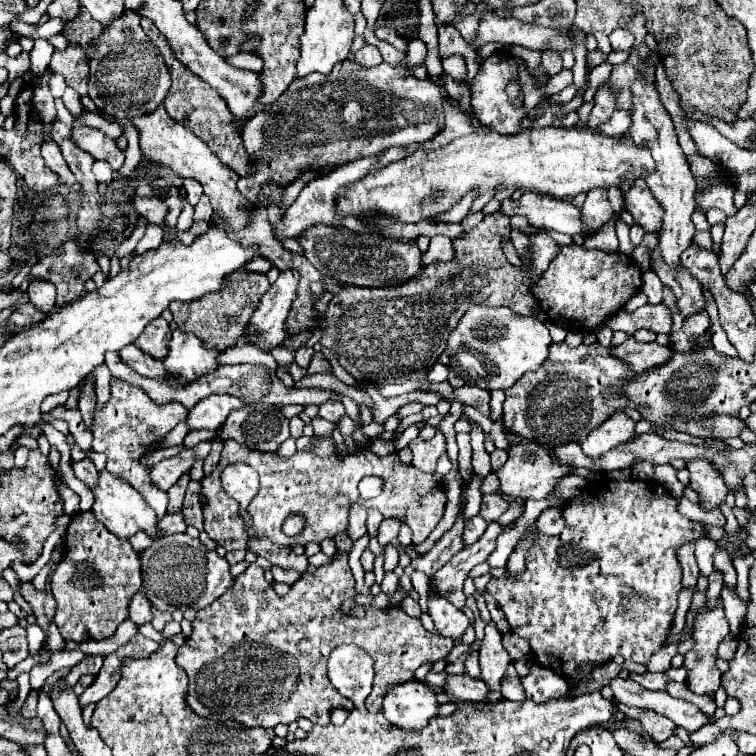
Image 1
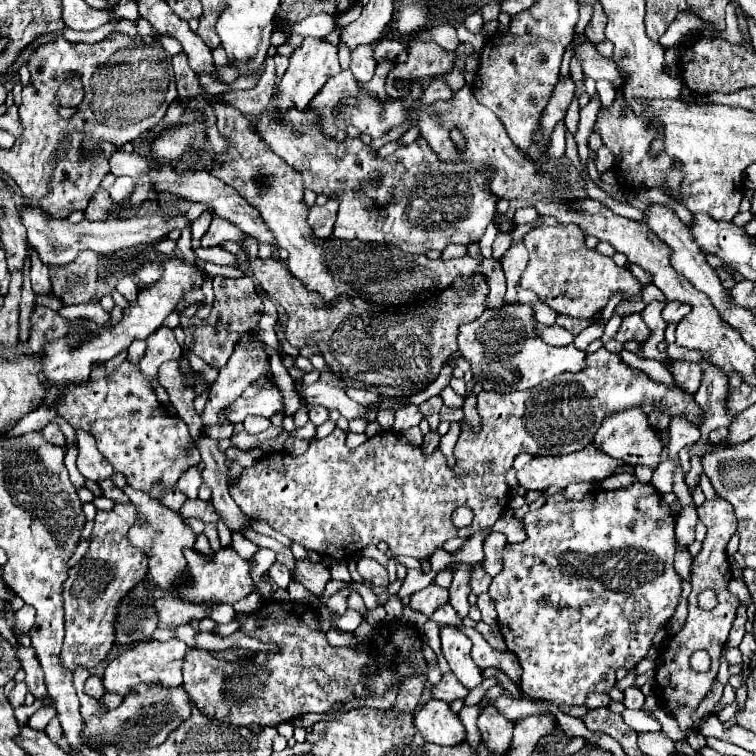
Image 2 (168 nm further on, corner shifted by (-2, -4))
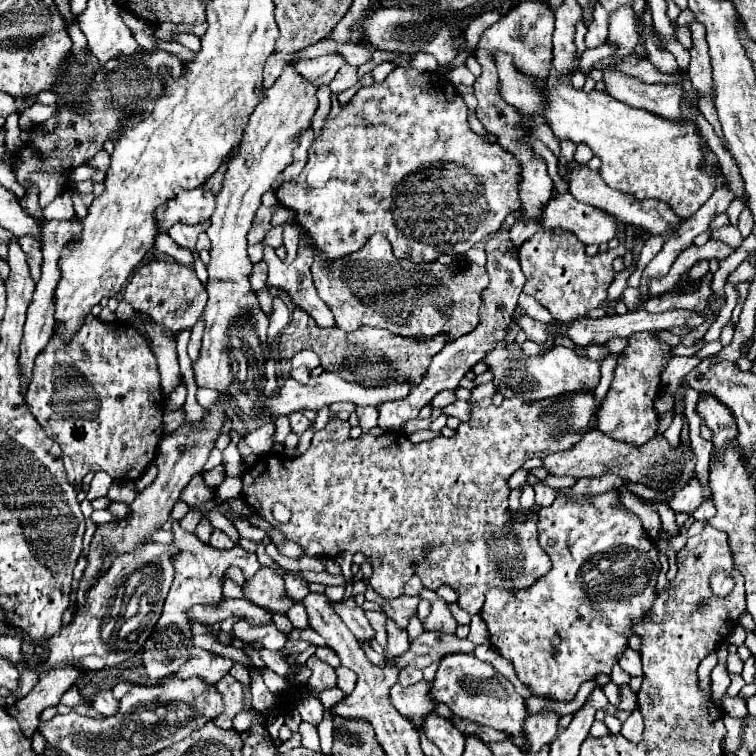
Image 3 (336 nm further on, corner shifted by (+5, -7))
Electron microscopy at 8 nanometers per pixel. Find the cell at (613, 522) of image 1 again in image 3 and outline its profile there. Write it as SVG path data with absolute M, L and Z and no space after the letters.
M614 490L586 496L558 496L548 508L540 508L538 516L540 546L550 556L552 570L528 590L490 590L480 616L488 626L492 646L512 660L518 678L536 696L574 700L580 684L592 680L598 672L610 674L628 648L626 638L632 634L632 616L644 614L656 598L660 554L642 528L640 518L618 502Z

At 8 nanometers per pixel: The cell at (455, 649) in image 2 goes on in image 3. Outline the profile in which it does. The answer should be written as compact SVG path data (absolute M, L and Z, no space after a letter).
M450 654L442 658L436 678L430 684L430 698L438 704L446 704L458 718L474 720L504 732L524 754L528 754L530 748L522 736L522 724L528 716L526 700L514 690L510 680L494 670L492 664L486 664L472 654Z

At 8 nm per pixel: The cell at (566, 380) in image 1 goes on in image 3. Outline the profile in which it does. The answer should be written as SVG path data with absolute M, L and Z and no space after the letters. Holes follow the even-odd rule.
M578 392L532 404L506 398L502 406L472 408L472 418L460 424L454 438L438 436L420 444L412 444L404 432L386 432L378 438L360 434L360 438L352 440L348 436L348 422L342 422L334 414L330 416L328 424L314 434L310 448L302 456L262 456L250 470L242 474L242 494L246 504L252 506L256 514L284 532L286 540L300 544L308 556L336 558L340 552L364 554L374 568L370 578L372 588L382 598L390 600L402 596L404 584L414 572L418 572L422 584L430 590L444 584L450 586L458 594L456 604L474 616L480 614L484 594L490 588L530 588L530 584L550 572L550 558L538 544L538 514L530 514L524 522L518 522L508 508L510 488L506 484L528 458L546 458L578 444L590 430L588 422L592 412L594 394L590 392ZM514 410L524 418L534 418L536 422L512 422ZM276 502L282 502L292 510L292 520L288 524L274 520L272 506ZM424 546L430 546L428 556L424 554ZM412 562L416 562L416 568Z

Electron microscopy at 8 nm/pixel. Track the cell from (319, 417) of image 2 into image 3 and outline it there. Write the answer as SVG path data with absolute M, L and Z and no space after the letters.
M294 412L294 414L290 414L288 420L290 420L290 428L292 428L292 432L296 432L298 436L300 436L300 434L308 428L308 424L310 424L310 420L308 420L302 412Z

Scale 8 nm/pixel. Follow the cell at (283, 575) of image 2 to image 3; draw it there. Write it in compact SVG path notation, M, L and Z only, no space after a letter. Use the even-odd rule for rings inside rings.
M174 522L172 532L174 532L174 544L180 548L180 554L172 558L172 564L176 568L176 576L174 576L172 588L166 596L164 612L162 612L154 632L150 634L150 638L144 644L142 660L140 660L150 686L160 686L166 678L176 676L178 668L190 658L190 648L188 648L190 638L192 638L192 634L190 634L192 620L188 616L190 608L196 604L214 606L214 604L218 604L218 600L222 600L222 576L226 574L226 570L230 566L242 568L246 580L250 580L260 568L256 554L250 554L250 552L242 550L240 546L234 546L230 550L218 550L210 544L200 542L194 534L184 532L178 522ZM160 650L168 650L168 656L158 656Z

